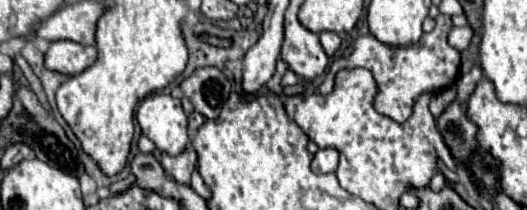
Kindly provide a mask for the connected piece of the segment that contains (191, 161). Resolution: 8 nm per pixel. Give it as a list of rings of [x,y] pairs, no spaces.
[[[188,145],[182,153],[178,155],[168,155],[168,153],[160,153],[160,161],[162,161],[162,167],[166,169],[166,173],[182,183],[182,185],[190,185],[190,175],[196,167],[196,151],[192,145]]]

